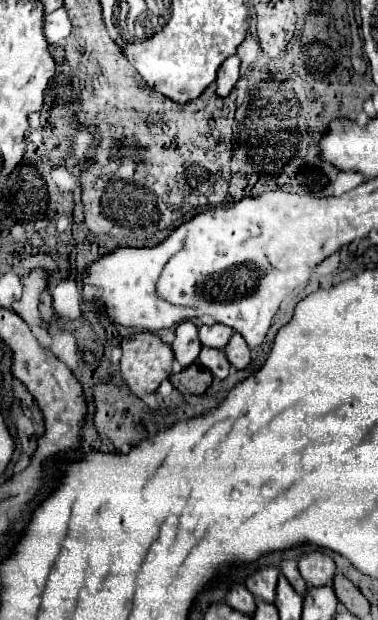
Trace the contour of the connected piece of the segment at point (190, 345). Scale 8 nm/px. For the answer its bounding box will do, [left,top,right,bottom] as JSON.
[173,321,201,367]

